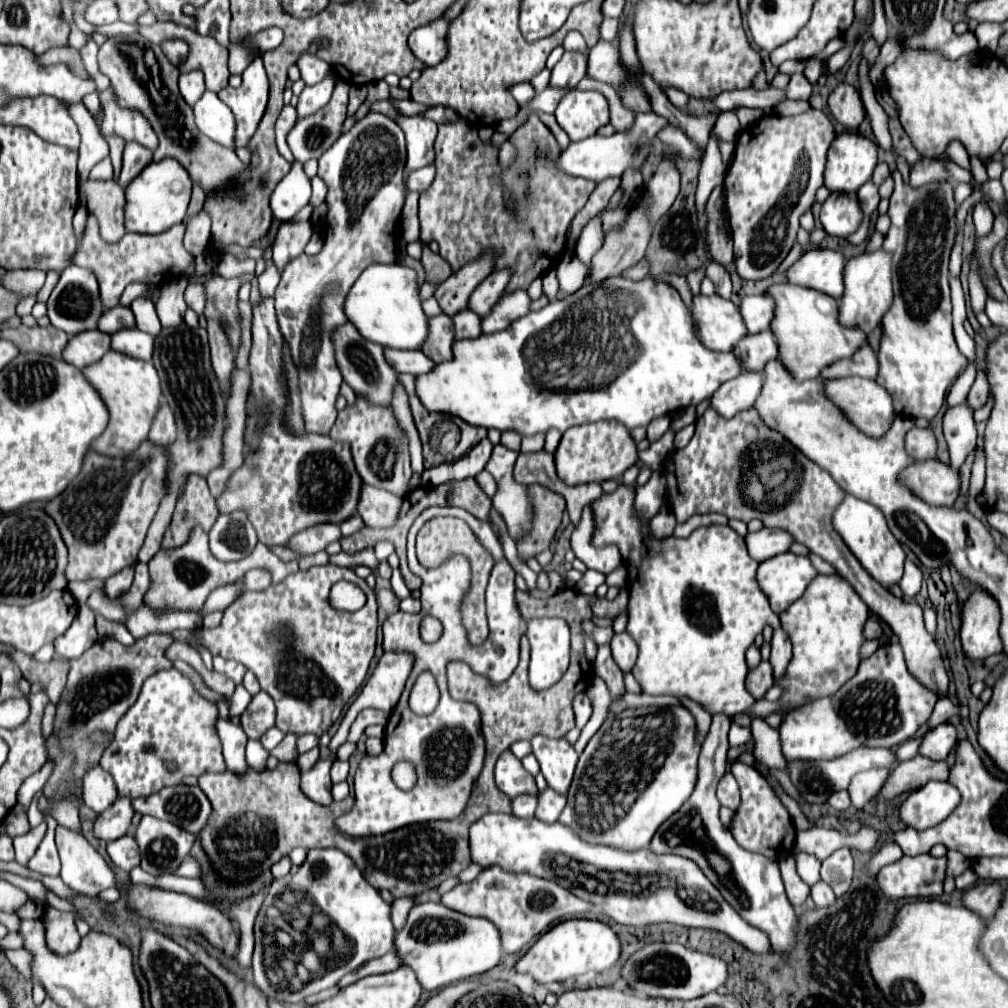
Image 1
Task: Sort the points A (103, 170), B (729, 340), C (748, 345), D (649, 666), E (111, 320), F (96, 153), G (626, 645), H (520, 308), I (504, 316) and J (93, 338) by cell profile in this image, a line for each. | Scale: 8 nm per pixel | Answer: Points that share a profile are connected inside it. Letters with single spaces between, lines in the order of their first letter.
A
B
C
D
E
F
G
H I
J

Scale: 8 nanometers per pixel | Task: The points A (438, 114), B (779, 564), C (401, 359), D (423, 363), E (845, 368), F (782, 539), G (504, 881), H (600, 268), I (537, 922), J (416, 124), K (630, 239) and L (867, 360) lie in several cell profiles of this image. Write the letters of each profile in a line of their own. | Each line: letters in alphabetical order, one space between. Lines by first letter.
A
B
C D
E L
F
G I
H K
J

